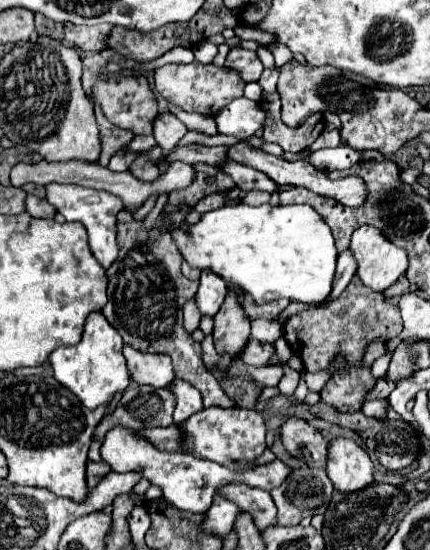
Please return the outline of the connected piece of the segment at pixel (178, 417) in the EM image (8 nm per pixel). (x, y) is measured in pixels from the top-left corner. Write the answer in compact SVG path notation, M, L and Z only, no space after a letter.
M175 379L173 385L169 385L169 389L177 397L177 409L173 413L175 423L185 423L185 419L189 419L193 413L203 411L201 393L195 387L191 387L189 383L183 383L181 379Z

